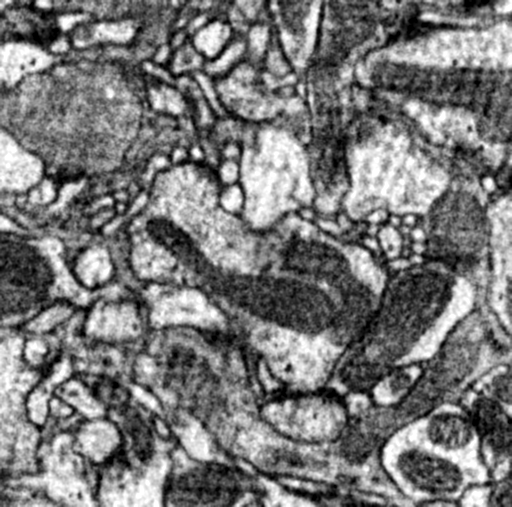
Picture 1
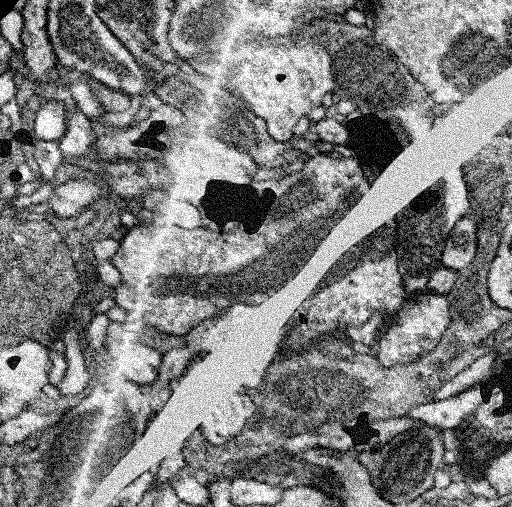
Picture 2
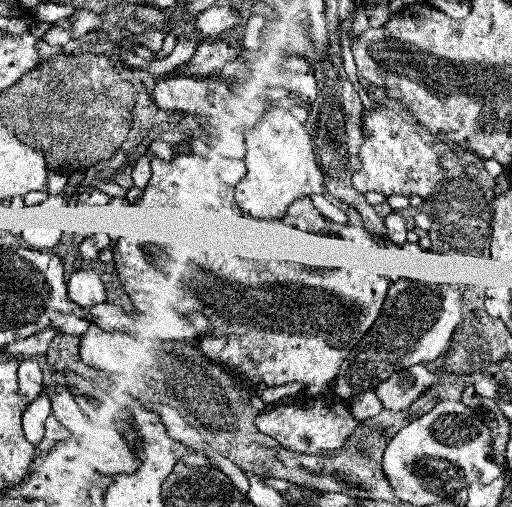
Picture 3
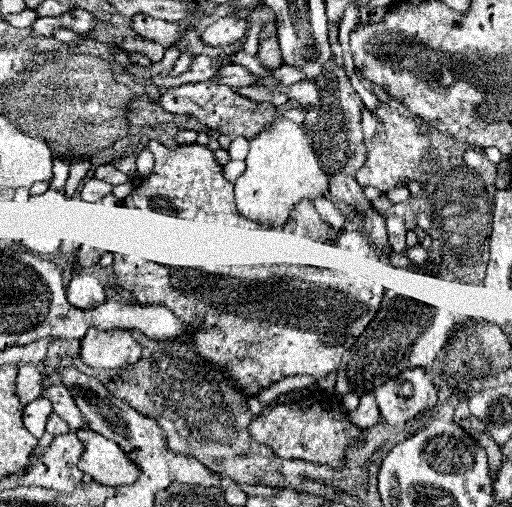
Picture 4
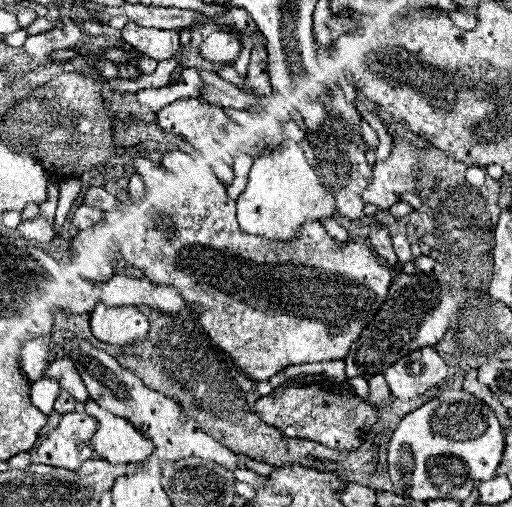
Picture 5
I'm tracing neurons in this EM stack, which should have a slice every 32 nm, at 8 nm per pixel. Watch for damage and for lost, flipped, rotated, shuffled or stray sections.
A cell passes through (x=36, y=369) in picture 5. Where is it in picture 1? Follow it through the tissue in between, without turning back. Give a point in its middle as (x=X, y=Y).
(x=35, y=353)

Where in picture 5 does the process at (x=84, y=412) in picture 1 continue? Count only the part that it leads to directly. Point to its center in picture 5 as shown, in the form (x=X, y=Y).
(x=65, y=371)

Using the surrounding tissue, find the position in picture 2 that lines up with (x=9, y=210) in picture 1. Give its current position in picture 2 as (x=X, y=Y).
(x=47, y=403)

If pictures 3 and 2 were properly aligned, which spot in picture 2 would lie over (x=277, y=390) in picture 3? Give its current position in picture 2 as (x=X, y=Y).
(x=367, y=326)

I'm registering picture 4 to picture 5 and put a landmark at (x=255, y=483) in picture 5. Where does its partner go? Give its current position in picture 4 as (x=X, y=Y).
(x=246, y=506)

